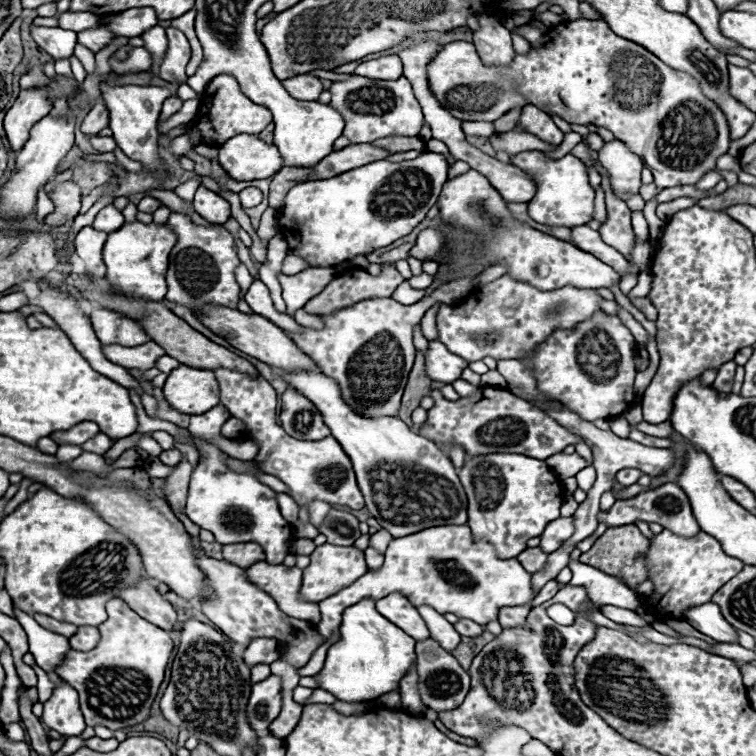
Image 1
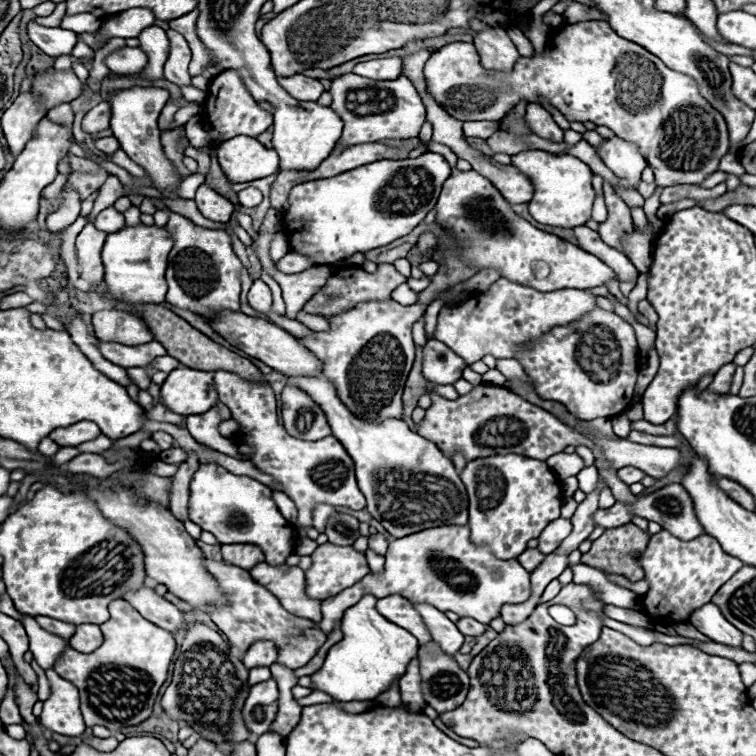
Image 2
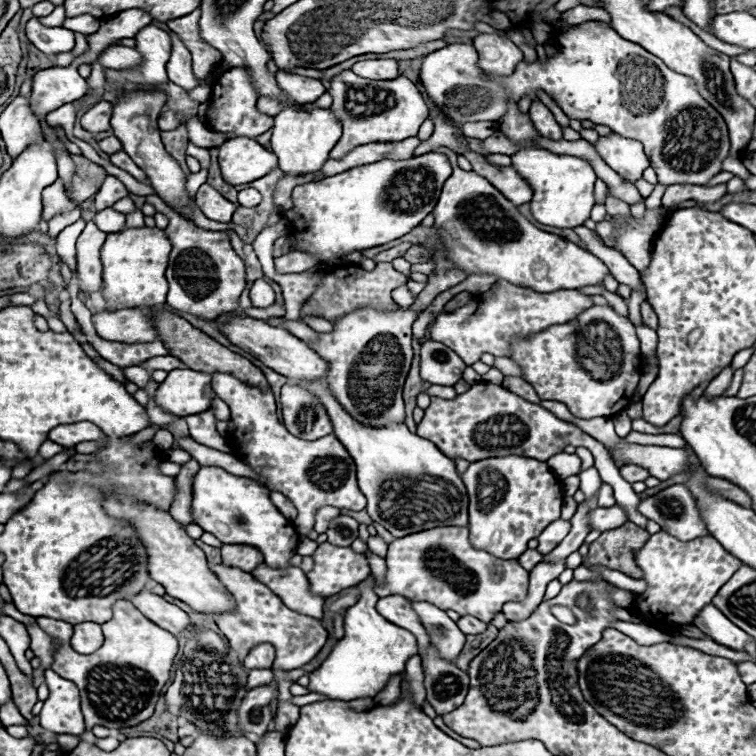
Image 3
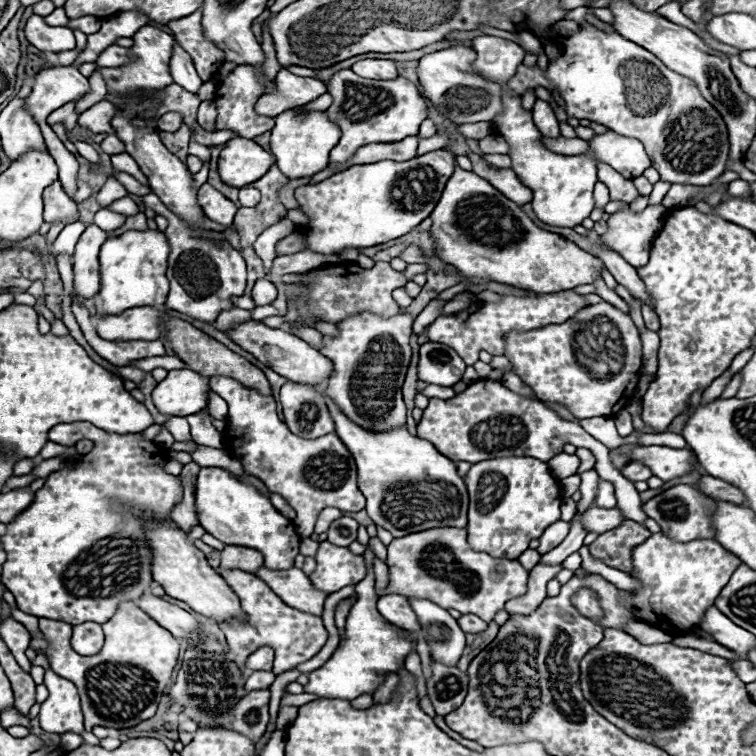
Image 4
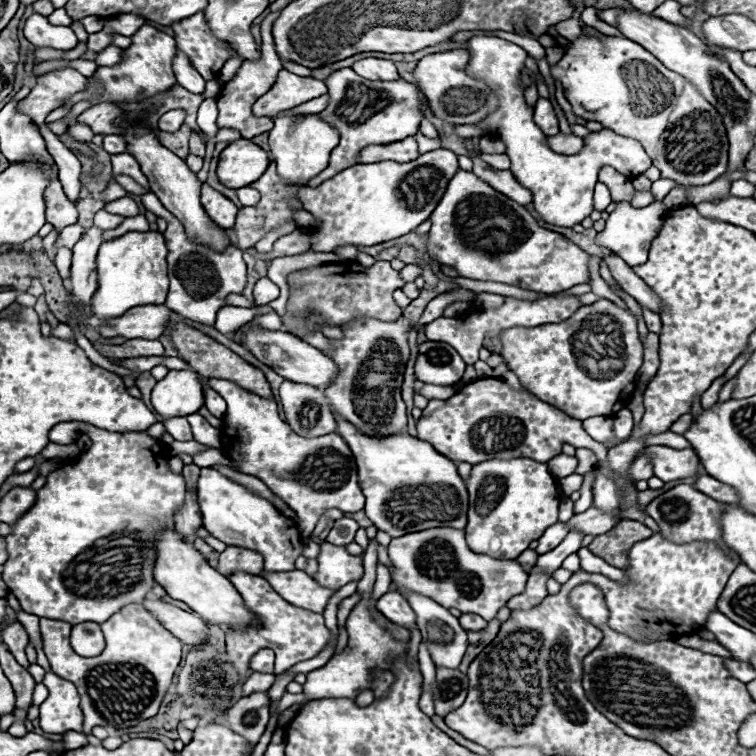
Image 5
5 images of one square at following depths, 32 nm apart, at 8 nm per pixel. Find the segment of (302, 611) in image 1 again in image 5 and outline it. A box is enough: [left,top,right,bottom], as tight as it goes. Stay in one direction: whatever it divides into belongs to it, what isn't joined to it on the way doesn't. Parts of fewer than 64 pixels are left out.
[262,570,336,612]

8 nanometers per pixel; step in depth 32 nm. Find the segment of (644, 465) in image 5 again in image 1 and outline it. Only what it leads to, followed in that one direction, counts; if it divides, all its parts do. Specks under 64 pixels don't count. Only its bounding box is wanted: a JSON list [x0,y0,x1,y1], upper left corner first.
[616,470,642,486]

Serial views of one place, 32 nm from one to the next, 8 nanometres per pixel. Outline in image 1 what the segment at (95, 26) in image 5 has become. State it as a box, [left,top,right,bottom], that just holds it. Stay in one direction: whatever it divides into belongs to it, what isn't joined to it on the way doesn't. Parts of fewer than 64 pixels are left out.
[59,12,100,32]

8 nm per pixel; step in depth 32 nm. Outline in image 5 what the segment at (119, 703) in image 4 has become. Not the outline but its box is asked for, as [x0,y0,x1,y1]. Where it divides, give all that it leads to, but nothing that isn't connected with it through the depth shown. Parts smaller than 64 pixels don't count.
[40,604,182,734]

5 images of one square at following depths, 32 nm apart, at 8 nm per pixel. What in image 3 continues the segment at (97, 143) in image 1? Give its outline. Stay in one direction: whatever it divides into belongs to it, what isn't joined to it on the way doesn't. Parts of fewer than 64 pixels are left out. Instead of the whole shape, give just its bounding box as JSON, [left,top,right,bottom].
[98,136,122,154]

